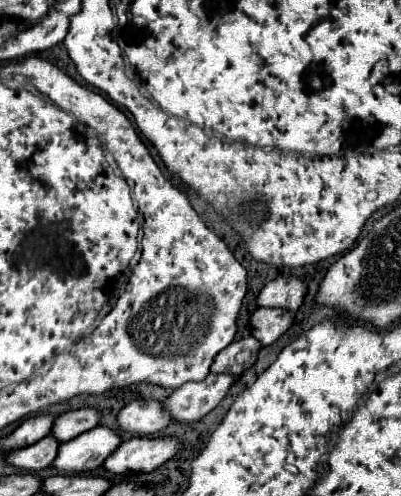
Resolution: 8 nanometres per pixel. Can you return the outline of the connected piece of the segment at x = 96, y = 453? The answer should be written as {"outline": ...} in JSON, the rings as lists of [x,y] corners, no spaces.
{"outline":[[[96,426],[90,432],[84,432],[82,436],[70,442],[62,442],[52,466],[58,468],[60,472],[70,472],[70,474],[92,472],[100,468],[102,462],[112,452],[116,452],[120,444],[122,438],[118,430],[108,426]]]}

